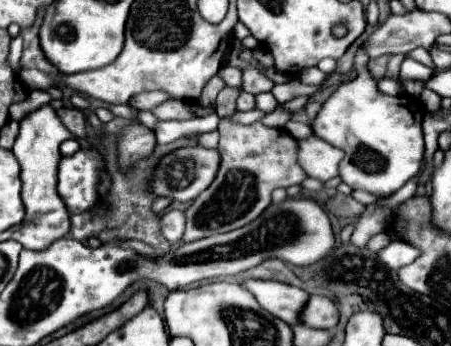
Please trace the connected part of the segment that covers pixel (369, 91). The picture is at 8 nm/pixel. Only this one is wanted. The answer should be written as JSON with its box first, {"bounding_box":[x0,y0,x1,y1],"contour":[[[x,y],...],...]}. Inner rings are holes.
{"bounding_box":[313,47,423,197],"contour":[[[360,47],[354,66],[359,66],[357,77],[343,83],[321,107],[313,121],[313,131],[321,139],[345,151],[339,165],[341,181],[351,189],[363,189],[377,197],[389,197],[401,189],[411,177],[415,177],[423,163],[423,107],[417,97],[411,95],[383,95],[377,91],[377,81],[371,79],[365,64],[369,60]],[[377,155],[377,169],[371,165],[371,157]]]}

